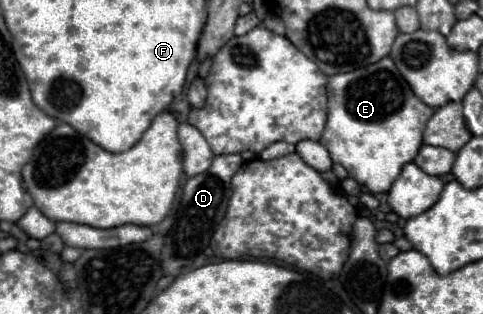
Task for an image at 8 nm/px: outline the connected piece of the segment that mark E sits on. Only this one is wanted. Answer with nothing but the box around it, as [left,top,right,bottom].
[321,57,435,193]

